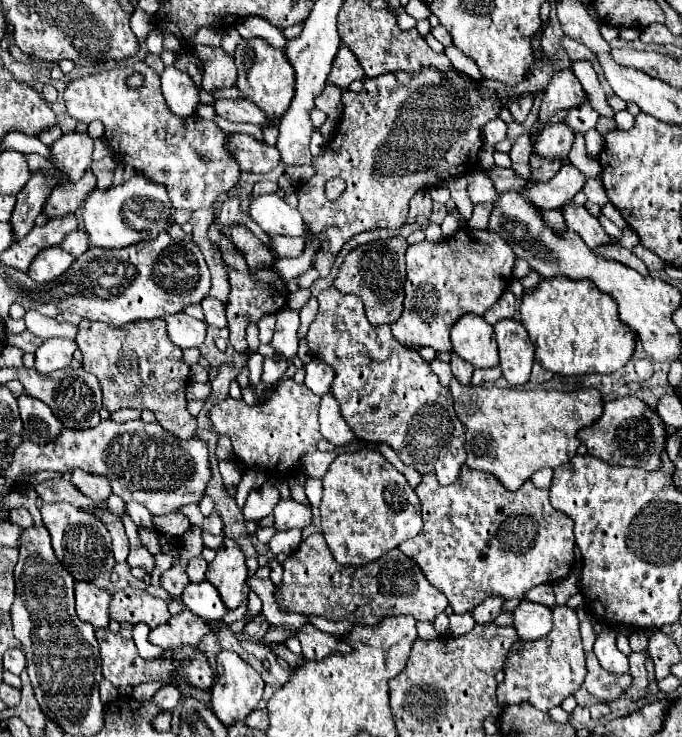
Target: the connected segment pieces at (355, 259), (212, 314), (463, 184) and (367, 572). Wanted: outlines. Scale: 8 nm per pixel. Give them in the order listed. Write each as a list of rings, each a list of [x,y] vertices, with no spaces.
[[[402,235],[360,245],[346,255],[338,277],[334,279],[334,287],[340,293],[358,295],[364,301],[366,317],[372,325],[390,325],[402,313],[404,281],[406,281],[406,263],[404,263],[406,249],[408,241]]]
[[[206,297],[202,301],[202,309],[206,315],[206,323],[212,327],[226,327],[226,315],[224,315],[224,303],[214,299],[214,297]]]
[[[458,175],[458,177],[450,177],[446,181],[448,189],[450,189],[450,196],[455,200],[455,204],[462,213],[463,217],[470,217],[470,213],[473,212],[474,204],[471,202],[468,196],[468,179],[464,175]]]
[[[320,533],[310,535],[306,541],[300,543],[300,547],[288,555],[288,559],[282,563],[284,567],[284,579],[282,587],[276,589],[278,605],[292,613],[304,613],[304,615],[315,615],[328,619],[328,621],[342,621],[348,619],[352,623],[360,625],[374,625],[374,619],[390,617],[390,615],[414,615],[418,621],[434,621],[438,613],[446,611],[448,599],[444,593],[440,593],[422,573],[418,565],[410,557],[406,557],[400,549],[392,549],[386,553],[386,557],[380,557],[378,561],[362,567],[352,565],[338,565]]]

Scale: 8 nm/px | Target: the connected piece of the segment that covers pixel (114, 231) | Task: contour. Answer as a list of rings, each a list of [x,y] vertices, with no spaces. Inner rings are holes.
[[[118,165],[112,187],[104,189],[102,193],[100,193],[100,189],[94,189],[86,197],[84,207],[82,207],[82,223],[84,223],[84,231],[90,237],[92,247],[114,249],[114,247],[126,247],[126,245],[134,245],[138,241],[154,239],[160,231],[166,229],[170,213],[172,213],[172,205],[166,197],[166,189],[162,189],[162,185],[150,185],[150,181],[146,181],[146,177],[142,177],[140,173],[134,173],[134,169],[130,169],[128,165]]]

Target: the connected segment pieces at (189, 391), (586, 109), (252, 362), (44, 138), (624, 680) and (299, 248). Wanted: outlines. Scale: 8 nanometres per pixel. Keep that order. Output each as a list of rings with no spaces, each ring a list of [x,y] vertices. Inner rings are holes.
[[[188,383],[188,387],[186,387],[186,399],[188,401],[196,401],[196,399],[200,399],[200,401],[206,401],[208,397],[210,397],[210,391],[212,391],[212,385],[210,383]]]
[[[586,95],[586,97],[584,97],[584,103],[582,103],[580,107],[574,107],[574,109],[568,113],[566,123],[568,123],[574,131],[578,131],[578,133],[586,133],[586,131],[594,129],[598,117],[600,117],[598,111],[592,109],[590,97]]]
[[[256,352],[253,353],[247,361],[247,367],[249,369],[249,383],[253,386],[261,381],[262,368],[264,357]]]
[[[54,125],[52,129],[46,129],[46,131],[42,131],[40,135],[38,135],[38,139],[44,143],[44,145],[52,145],[56,139],[60,139],[60,135],[62,135],[62,131],[60,131],[60,127],[58,125]]]
[[[594,653],[586,655],[586,681],[584,687],[588,689],[590,695],[602,699],[604,703],[612,703],[618,701],[622,695],[626,695],[626,691],[632,685],[632,675],[624,673],[624,675],[612,675],[606,669],[600,667],[598,659]]]
[[[270,235],[270,247],[274,257],[298,257],[304,251],[306,241],[302,237],[290,237],[290,235]]]

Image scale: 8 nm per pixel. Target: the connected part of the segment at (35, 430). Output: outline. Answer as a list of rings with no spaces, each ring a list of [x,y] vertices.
[[[20,395],[18,405],[20,405],[22,423],[24,423],[24,433],[30,441],[34,441],[38,445],[46,445],[46,443],[58,439],[64,425],[54,417],[54,413],[50,411],[50,407],[46,403],[42,403],[34,397]]]

